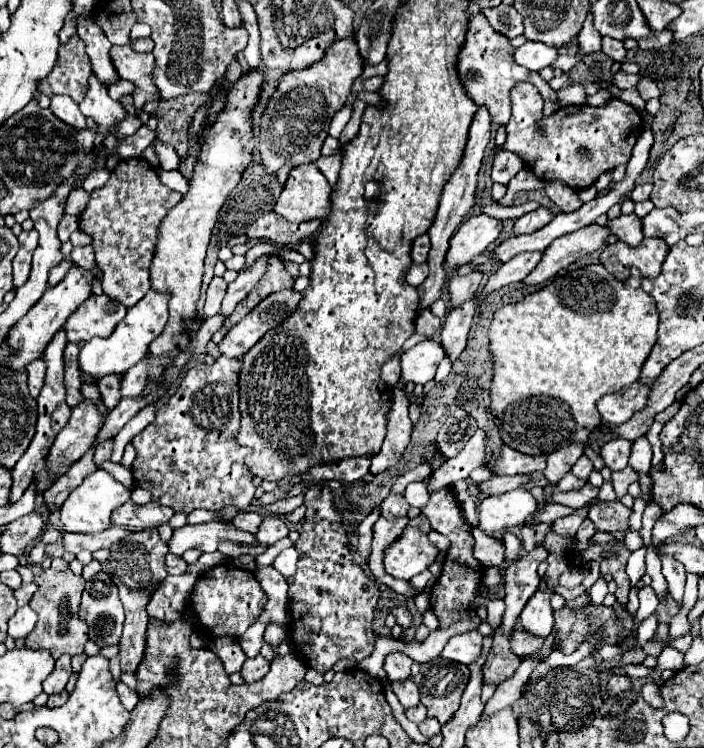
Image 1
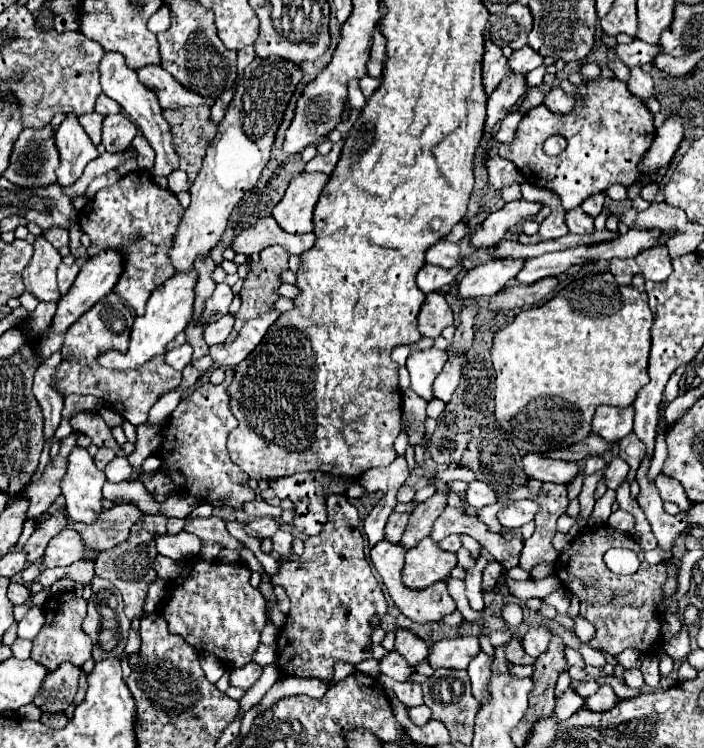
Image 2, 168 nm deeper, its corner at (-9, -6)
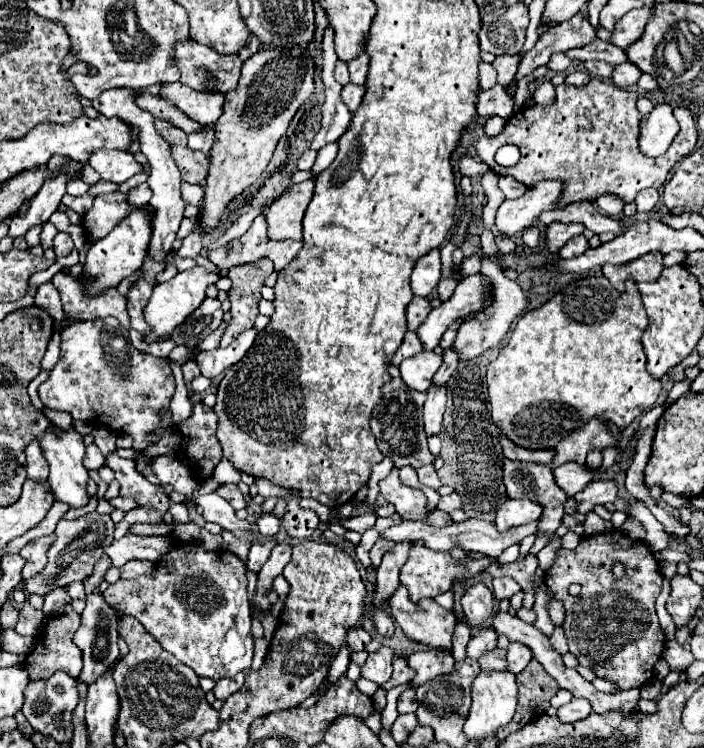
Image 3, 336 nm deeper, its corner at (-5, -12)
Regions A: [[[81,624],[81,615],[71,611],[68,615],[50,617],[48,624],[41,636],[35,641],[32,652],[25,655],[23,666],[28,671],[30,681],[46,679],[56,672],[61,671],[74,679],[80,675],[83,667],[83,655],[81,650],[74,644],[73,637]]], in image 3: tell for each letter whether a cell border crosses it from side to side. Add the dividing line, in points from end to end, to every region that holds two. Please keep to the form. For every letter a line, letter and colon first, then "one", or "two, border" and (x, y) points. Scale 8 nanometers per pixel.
A: one

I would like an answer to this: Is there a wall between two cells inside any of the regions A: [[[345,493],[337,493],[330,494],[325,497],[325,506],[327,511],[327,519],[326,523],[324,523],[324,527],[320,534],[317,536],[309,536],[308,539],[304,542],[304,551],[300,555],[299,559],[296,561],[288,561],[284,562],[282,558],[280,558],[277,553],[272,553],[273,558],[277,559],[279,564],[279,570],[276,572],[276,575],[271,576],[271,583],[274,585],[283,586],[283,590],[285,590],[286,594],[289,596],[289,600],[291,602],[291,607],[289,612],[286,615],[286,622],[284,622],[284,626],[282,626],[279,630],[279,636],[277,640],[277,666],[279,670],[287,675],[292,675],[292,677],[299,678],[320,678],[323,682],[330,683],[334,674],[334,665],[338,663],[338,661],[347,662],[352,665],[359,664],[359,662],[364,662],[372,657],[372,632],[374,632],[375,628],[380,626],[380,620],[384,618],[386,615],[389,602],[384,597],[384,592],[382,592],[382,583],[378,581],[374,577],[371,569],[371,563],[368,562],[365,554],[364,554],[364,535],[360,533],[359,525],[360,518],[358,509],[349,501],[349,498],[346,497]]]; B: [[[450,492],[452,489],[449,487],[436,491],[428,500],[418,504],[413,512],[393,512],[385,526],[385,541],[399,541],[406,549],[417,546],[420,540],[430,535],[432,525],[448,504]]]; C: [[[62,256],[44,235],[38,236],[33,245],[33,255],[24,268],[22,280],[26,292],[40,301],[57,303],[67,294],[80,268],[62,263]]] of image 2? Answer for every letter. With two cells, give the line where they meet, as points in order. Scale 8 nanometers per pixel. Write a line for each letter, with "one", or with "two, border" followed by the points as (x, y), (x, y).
A: one
B: two, border (410, 512), (405, 530), (399, 541)
C: two, border (61, 262), (56, 270), (56, 284), (61, 294)

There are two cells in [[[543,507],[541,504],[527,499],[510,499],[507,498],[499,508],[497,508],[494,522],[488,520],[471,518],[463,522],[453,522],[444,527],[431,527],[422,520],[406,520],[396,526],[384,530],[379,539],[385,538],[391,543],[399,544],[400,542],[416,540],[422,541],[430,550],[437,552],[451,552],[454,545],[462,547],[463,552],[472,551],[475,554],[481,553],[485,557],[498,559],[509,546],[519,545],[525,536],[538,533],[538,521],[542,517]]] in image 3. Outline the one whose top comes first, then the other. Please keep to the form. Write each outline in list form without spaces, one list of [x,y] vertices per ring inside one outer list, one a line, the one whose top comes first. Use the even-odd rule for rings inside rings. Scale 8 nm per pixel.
[[[507,498],[497,508],[494,522],[496,528],[502,532],[512,527],[519,527],[539,520],[542,517],[541,504],[527,499]]]
[[[471,518],[463,522],[453,522],[444,527],[431,527],[428,523],[423,523],[422,520],[406,520],[396,526],[392,526],[384,530],[379,536],[379,539],[385,538],[391,543],[399,544],[400,542],[410,541],[414,543],[416,540],[422,541],[430,550],[437,550],[437,552],[451,552],[454,545],[462,547],[463,552],[472,551],[475,554],[481,553],[485,557],[498,559],[500,554],[503,554],[509,546],[513,544],[519,545],[525,536],[538,533],[538,521],[524,524],[519,527],[512,527],[508,530],[500,532],[495,522],[488,522],[488,520]]]

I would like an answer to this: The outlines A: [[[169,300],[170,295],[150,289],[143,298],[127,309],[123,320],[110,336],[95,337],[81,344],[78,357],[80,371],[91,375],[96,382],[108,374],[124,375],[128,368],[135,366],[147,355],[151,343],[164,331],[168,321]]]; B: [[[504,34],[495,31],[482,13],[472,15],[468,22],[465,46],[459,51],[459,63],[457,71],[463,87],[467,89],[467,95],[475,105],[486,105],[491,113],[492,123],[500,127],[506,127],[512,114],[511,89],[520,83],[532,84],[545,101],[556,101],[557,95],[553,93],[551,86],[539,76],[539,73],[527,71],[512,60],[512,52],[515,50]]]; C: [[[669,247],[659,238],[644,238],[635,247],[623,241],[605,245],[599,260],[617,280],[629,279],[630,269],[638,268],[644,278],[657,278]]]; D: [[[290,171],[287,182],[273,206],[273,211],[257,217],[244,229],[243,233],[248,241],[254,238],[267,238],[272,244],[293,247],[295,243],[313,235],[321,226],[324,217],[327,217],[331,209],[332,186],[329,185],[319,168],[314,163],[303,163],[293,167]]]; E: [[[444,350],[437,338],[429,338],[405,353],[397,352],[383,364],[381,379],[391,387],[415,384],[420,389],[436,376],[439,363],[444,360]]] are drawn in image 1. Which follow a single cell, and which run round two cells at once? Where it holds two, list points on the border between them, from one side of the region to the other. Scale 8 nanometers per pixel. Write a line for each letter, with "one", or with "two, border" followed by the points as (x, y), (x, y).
A: one
B: one
C: one
D: two, border (273, 211), (288, 221), (297, 223), (308, 219), (317, 218), (321, 220)
E: two, border (401, 353), (399, 356), (399, 383)

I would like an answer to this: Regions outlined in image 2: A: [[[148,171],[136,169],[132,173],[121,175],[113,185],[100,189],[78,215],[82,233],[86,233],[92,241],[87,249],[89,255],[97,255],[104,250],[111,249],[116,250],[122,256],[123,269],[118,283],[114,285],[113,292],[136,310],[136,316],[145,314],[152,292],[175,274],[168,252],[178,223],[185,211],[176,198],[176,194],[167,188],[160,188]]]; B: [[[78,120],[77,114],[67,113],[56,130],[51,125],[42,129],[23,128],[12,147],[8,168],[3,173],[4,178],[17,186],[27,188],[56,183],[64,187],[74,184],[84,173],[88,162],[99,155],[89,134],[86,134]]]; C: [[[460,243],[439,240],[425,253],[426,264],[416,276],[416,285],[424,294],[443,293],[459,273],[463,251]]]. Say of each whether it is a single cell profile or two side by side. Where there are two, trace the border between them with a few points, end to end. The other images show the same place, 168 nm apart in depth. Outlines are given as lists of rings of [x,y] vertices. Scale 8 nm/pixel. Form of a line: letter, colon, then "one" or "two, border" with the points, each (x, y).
A: one
B: two, border (55, 130), (55, 146), (59, 152), (59, 164), (55, 170), (57, 182)
C: two, border (427, 263), (437, 264), (446, 268), (459, 268)

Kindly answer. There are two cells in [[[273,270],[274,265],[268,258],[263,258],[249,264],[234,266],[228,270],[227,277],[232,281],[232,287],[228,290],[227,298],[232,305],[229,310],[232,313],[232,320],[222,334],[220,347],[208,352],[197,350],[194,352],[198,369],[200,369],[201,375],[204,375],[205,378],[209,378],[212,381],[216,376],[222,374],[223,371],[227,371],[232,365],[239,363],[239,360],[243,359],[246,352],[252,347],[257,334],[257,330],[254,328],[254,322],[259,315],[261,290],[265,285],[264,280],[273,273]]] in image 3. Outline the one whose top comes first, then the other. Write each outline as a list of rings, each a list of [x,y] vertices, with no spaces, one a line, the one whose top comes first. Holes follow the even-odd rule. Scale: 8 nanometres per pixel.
[[[268,258],[228,270],[227,277],[232,281],[232,287],[228,290],[227,298],[232,305],[229,310],[232,320],[222,334],[220,347],[228,347],[238,335],[254,327],[255,319],[259,315],[264,280],[273,270],[274,265]]]
[[[252,327],[242,332],[228,347],[217,347],[214,350],[194,352],[194,358],[201,375],[213,380],[216,376],[227,371],[232,365],[243,359],[256,339],[257,330]]]

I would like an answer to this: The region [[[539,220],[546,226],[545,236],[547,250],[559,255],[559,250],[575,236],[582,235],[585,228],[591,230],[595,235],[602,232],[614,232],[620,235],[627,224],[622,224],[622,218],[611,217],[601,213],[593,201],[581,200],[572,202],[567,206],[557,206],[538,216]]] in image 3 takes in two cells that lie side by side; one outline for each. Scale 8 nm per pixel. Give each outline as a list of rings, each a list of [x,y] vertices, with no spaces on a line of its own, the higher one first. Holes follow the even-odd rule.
[[[581,200],[572,202],[567,206],[557,206],[545,212],[541,212],[538,216],[539,220],[544,226],[555,224],[556,222],[570,224],[583,224],[585,228],[591,230],[595,235],[602,234],[602,232],[614,232],[620,235],[627,224],[622,224],[622,218],[611,217],[601,213],[593,201]]]
[[[560,222],[547,225],[546,228],[545,236],[547,250],[555,255],[559,255],[559,250],[561,250],[561,248],[565,246],[570,239],[582,235],[585,230],[583,224],[564,224]]]

